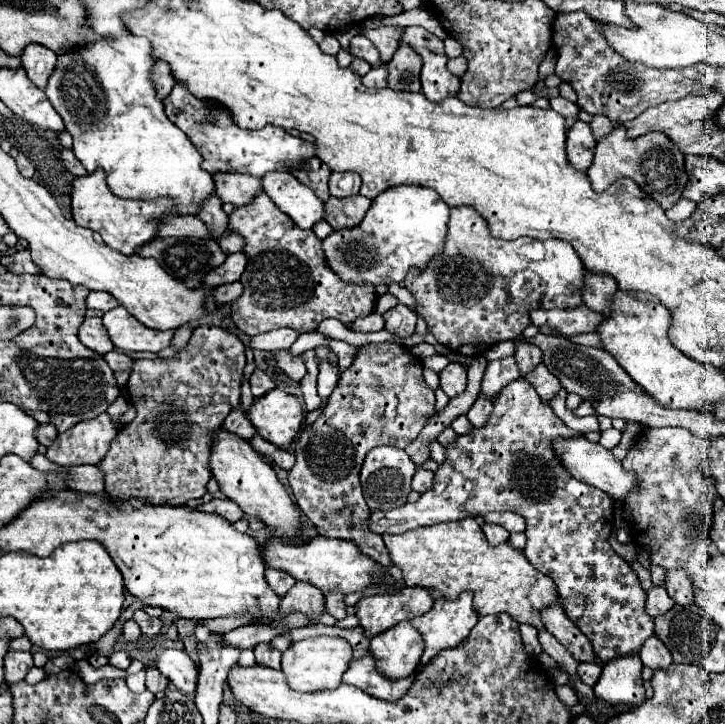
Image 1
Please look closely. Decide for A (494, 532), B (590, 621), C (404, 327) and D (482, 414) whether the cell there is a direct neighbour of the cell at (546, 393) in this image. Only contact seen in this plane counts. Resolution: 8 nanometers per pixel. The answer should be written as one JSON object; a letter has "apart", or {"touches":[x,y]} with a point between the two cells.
{"A":"apart","B":{"touches":[535,390]},"C":"apart","D":"apart"}

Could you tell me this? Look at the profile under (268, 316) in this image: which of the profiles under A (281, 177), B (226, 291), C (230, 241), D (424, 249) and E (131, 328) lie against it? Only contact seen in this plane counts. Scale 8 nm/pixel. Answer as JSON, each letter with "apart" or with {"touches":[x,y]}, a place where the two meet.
{"A":{"touches":[283,212]},"B":{"touches":[242,291]},"C":{"touches":[239,235]},"D":{"touches":[337,274]},"E":"apart"}

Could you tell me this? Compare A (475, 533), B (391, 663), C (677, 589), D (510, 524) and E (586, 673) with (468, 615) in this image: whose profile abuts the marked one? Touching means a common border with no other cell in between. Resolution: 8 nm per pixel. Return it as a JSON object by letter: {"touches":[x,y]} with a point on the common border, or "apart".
{"A":{"touches":[458,597]},"B":{"touches":[422,640]},"C":"apart","D":"apart","E":"apart"}

